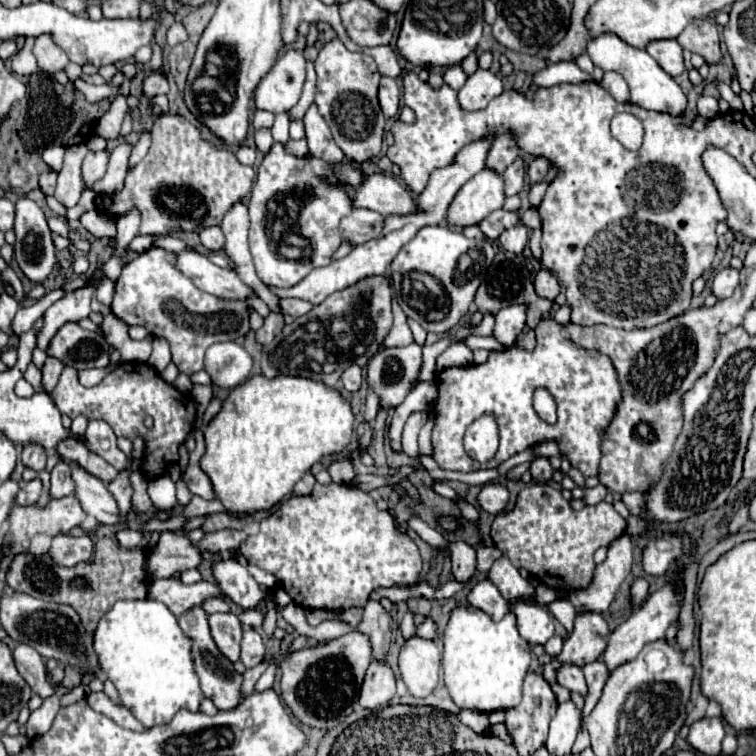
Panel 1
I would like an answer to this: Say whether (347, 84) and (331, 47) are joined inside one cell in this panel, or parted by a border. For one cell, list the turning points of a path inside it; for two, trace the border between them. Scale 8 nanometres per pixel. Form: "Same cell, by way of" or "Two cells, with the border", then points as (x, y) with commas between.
Same cell, by way of (345, 72), (338, 60)

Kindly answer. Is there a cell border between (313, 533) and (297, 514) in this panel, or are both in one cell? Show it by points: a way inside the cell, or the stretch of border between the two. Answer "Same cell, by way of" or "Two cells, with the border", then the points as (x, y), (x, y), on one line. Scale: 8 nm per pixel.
Same cell, by way of (301, 527)

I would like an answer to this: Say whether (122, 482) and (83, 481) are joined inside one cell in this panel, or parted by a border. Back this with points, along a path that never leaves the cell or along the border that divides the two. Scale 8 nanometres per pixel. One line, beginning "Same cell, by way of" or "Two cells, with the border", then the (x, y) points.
Two cells, with the border (107, 483), (108, 492), (112, 494), (113, 499), (116, 499), (118, 514), (122, 525)

